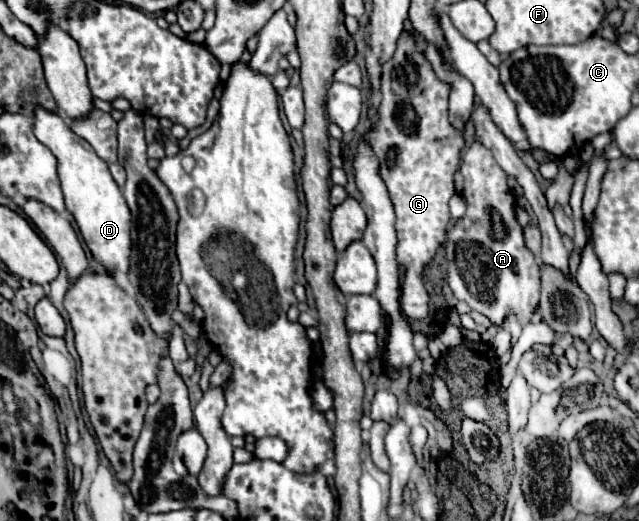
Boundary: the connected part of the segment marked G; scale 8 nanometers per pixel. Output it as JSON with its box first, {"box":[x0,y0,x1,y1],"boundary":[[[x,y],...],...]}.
{"box":[370,32,464,320],"boundary":[[[404,32],[394,58],[382,68],[380,120],[370,134],[370,144],[380,160],[380,176],[388,186],[396,210],[396,260],[406,268],[400,306],[414,320],[426,318],[430,310],[422,272],[446,240],[450,222],[448,200],[454,194],[454,172],[458,170],[460,150],[464,146],[462,134],[448,122],[448,94],[450,88],[436,78],[424,54],[416,50],[414,36]]]}

